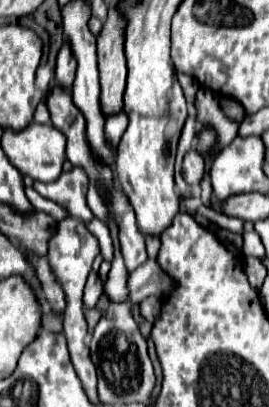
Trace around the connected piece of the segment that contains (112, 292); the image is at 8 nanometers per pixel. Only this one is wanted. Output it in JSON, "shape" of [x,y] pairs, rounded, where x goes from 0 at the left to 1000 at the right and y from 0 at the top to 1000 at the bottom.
{"shape":[[[409,543],[401,558],[409,558],[416,582],[424,582],[431,627],[424,627],[416,661],[409,661],[409,671],[401,671],[401,690],[394,690],[394,700],[387,700],[387,715],[401,720],[409,740],[461,740],[461,735],[468,735],[468,681],[476,681],[476,666],[468,666],[461,641],[454,641],[454,631],[446,631],[446,607],[439,607],[439,582],[431,582],[431,553]]]}

